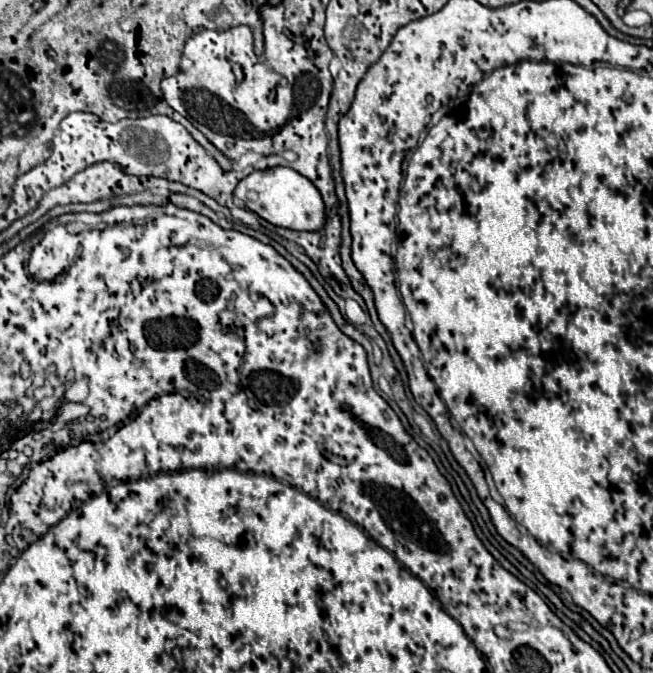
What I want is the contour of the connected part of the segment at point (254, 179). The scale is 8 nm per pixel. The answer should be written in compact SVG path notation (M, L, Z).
M277 166L277 168L253 172L237 184L235 196L241 202L245 202L249 210L253 210L255 214L259 214L261 218L265 218L275 226L315 232L315 230L321 230L325 222L325 204L319 190L313 186L311 180L307 180L305 176L301 176L291 168Z

